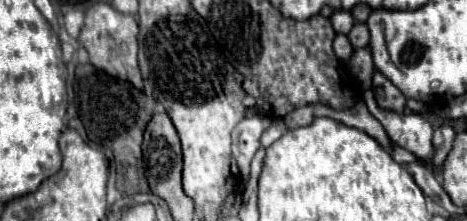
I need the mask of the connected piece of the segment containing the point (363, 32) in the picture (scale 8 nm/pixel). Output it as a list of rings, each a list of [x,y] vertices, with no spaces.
[[[355,24],[347,36],[349,36],[353,48],[367,48],[367,44],[369,44],[369,30],[365,24]]]

